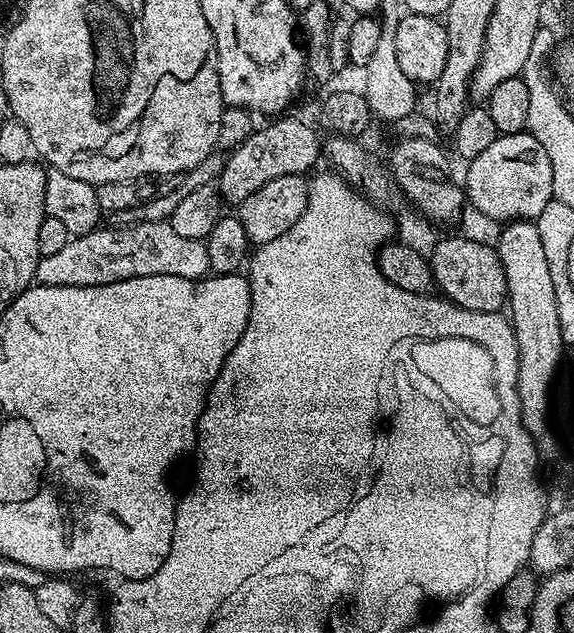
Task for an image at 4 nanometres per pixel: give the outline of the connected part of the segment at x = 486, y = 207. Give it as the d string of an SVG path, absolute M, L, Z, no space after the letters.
M500 134L481 156L470 159L466 163L467 182L465 181L465 198L471 202L487 218L492 218L498 224L506 224L516 220L536 220L548 204L555 197L553 192L553 164L549 164L549 156L545 148L537 144L532 134Z

